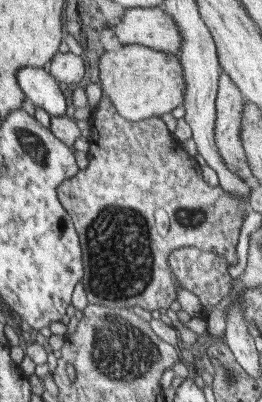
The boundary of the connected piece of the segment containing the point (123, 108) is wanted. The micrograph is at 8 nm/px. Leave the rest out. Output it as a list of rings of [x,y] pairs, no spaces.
[[[122,45],[115,51],[105,51],[99,60],[99,71],[103,96],[107,96],[117,113],[130,122],[161,117],[183,104],[186,81],[176,54],[147,46]]]

